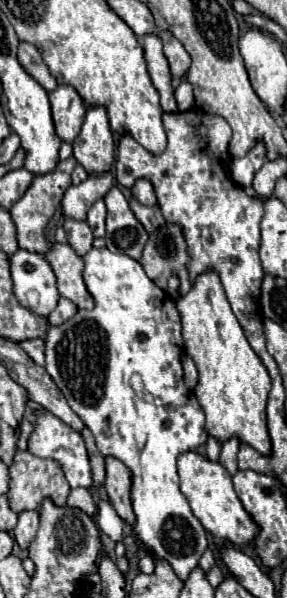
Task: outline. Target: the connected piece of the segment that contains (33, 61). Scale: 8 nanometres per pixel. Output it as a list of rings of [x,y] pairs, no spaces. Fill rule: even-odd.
[[[26,41],[18,43],[18,61],[28,71],[28,75],[34,77],[46,91],[56,89],[56,79],[48,73],[48,67],[44,65],[38,49],[32,43]]]

